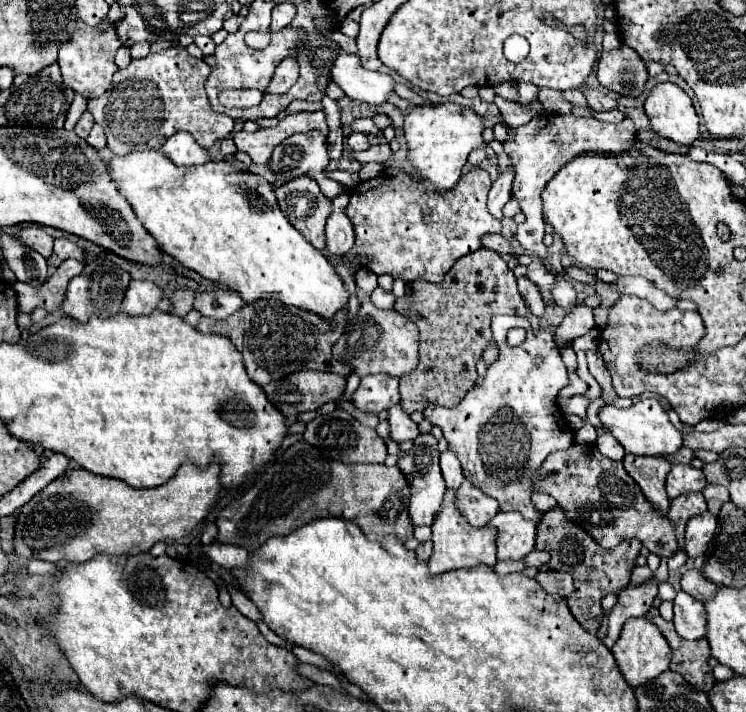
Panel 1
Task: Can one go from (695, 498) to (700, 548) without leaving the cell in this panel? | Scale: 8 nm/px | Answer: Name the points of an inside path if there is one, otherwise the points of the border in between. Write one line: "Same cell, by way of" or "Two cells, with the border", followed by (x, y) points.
Two cells, with the border (686, 552), (685, 531), (687, 523), (693, 517), (696, 517), (697, 515), (702, 515), (703, 513), (705, 513), (705, 511), (708, 510)

